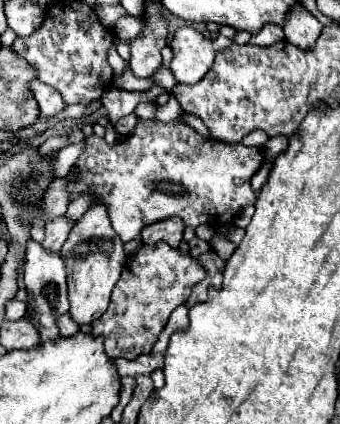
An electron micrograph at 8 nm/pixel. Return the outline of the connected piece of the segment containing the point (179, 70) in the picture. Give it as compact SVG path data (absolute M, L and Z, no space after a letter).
M191 25L177 29L171 39L171 49L173 49L171 71L175 79L185 85L193 85L201 81L203 75L209 71L215 53L223 47L229 47L231 43L233 41L223 35L215 39L205 39Z

